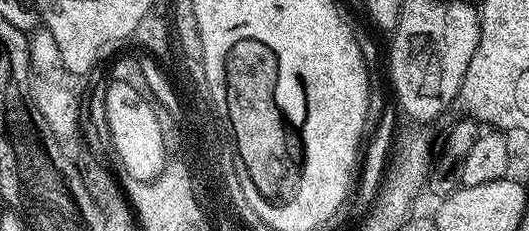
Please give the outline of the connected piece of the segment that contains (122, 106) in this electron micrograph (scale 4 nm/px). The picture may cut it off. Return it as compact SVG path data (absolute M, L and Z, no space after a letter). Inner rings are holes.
M117 81L108 85L108 94L105 96L105 112L108 116L110 145L115 145L115 154L124 166L126 177L137 180L153 180L157 177L166 163L164 155L161 124L157 124L157 116L153 116L151 102L141 96L136 89Z

